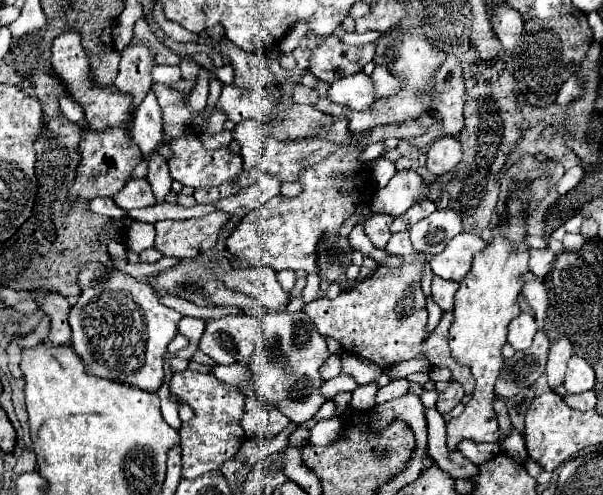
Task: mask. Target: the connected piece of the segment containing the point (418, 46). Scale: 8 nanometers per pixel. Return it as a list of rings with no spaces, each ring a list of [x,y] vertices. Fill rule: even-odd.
[[[405,29],[405,31],[393,31],[387,33],[379,43],[377,43],[377,53],[375,53],[375,63],[377,65],[385,65],[391,69],[391,73],[401,75],[407,83],[403,87],[403,91],[399,91],[399,95],[395,97],[387,97],[387,99],[377,99],[371,109],[363,111],[363,113],[353,113],[347,111],[349,117],[349,129],[351,133],[361,133],[365,129],[373,129],[377,125],[387,125],[393,121],[405,121],[411,117],[417,117],[423,109],[427,109],[427,101],[431,101],[431,73],[435,73],[435,69],[447,59],[445,53],[437,51],[425,37],[419,35],[417,29]]]

